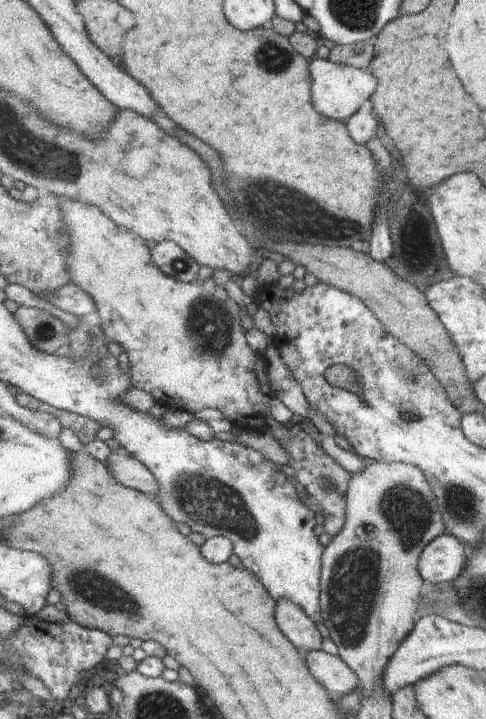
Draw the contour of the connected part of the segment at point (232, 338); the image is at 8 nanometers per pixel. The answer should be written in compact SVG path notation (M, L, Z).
M61 200L61 206L63 206L63 214L65 214L65 222L69 226L71 232L71 256L69 256L69 272L71 278L73 278L73 283L77 286L81 286L83 290L87 290L95 302L97 302L97 312L98 316L101 318L100 327L103 332L111 338L112 341L117 342L129 356L130 363L130 376L132 380L133 387L147 391L149 394L155 396L157 400L161 403L166 403L168 406L172 406L175 409L187 408L193 412L198 412L205 408L215 408L221 412L225 418L230 420L237 427L251 428L253 430L261 430L267 432L291 454L291 459L285 461L287 464L295 470L296 479L310 495L310 498L315 503L318 503L322 508L322 514L325 517L325 521L322 524L324 531L329 534L329 536L337 536L339 532L343 530L343 526L346 523L347 518L347 490L349 490L349 482L351 482L351 473L339 464L332 456L329 456L325 452L324 445L322 442L316 442L307 432L299 431L295 436L289 432L289 428L277 422L273 416L271 416L271 400L274 399L275 395L274 387L270 381L270 368L268 367L267 361L259 352L253 352L251 346L247 344L245 339L245 329L243 328L240 320L240 312L243 311L237 303L235 303L225 291L224 286L217 284L213 280L213 276L209 280L198 280L191 283L179 282L175 277L167 276L166 273L158 267L157 264L151 258L151 250L145 246L144 240L141 240L141 236L135 236L131 232L127 232L127 228L121 228L119 224L115 224L111 218L107 218L99 208L91 206L91 204L83 204L83 202L73 202L73 200Z

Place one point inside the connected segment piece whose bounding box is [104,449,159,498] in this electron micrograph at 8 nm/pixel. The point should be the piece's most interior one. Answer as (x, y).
(126, 469)

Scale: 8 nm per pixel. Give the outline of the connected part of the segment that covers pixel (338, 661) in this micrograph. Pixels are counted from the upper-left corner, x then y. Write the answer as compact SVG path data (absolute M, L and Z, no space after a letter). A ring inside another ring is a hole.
M317 650L307 653L305 659L313 676L334 695L351 694L360 686L358 673L338 654Z

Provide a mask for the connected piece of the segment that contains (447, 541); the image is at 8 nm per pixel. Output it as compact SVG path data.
M443 534L423 551L419 572L428 586L451 583L467 568L468 554L466 543L451 534Z

